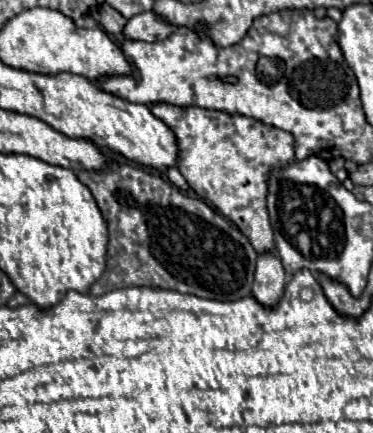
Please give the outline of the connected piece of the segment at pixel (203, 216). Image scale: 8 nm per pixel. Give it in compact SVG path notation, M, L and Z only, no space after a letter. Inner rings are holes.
M107 160L103 170L79 170L77 178L91 190L109 230L107 270L91 286L91 296L135 284L147 288L175 288L175 292L187 294L195 292L195 296L207 296L209 300L241 300L243 296L251 296L257 252L231 220L217 214L201 198L189 196L163 176L135 168L127 162Z

